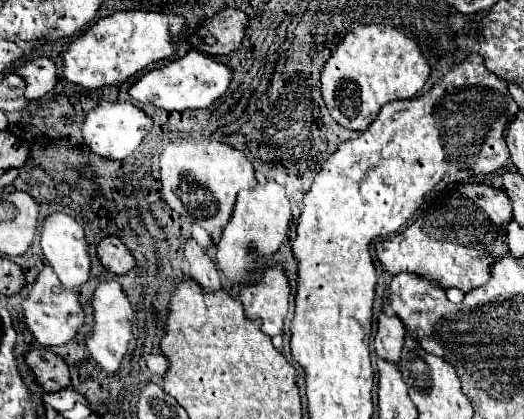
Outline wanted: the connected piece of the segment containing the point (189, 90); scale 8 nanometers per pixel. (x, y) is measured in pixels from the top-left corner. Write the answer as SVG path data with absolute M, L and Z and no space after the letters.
M189 51L185 57L171 61L163 69L153 69L145 73L135 85L131 85L129 95L139 103L151 103L165 111L185 111L185 109L207 109L217 99L223 97L231 85L233 67L211 59L201 51Z

